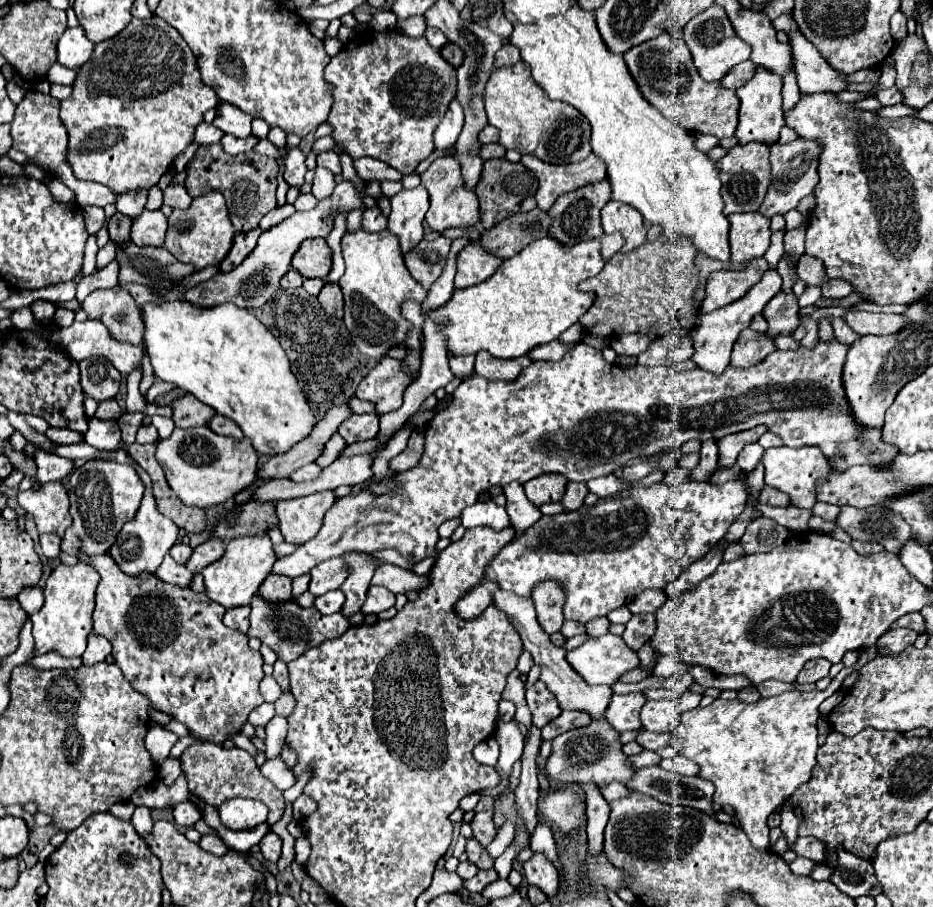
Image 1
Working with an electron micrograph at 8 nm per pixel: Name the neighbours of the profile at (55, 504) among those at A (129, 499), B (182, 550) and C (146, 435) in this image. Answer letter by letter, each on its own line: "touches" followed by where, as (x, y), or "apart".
A: touches (69, 514)
B: apart
C: apart

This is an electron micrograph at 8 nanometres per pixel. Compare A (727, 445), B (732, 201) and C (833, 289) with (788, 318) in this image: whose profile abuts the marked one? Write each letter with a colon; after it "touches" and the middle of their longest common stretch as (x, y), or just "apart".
A: apart
B: apart
C: apart

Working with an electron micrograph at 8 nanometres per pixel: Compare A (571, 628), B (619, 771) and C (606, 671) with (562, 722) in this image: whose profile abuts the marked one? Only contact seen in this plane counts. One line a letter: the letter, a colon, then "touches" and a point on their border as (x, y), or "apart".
A: apart
B: touches (571, 729)
C: apart

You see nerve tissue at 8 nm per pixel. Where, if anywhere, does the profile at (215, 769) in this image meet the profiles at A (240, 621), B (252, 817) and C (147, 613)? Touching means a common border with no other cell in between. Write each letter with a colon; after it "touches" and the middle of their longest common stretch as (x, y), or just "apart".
A: apart
B: touches (249, 798)
C: touches (213, 742)

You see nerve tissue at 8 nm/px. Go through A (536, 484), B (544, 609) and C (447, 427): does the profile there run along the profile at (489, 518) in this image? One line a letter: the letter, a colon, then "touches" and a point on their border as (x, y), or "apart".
A: apart
B: apart
C: touches (467, 506)

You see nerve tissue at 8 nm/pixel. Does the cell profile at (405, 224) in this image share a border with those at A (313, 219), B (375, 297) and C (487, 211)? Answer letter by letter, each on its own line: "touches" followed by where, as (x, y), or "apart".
A: apart
B: touches (397, 238)
C: apart

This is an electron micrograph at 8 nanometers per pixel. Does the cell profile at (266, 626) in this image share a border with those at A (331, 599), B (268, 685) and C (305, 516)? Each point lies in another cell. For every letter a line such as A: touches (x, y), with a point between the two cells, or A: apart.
A: touches (323, 613)
B: apart
C: apart

